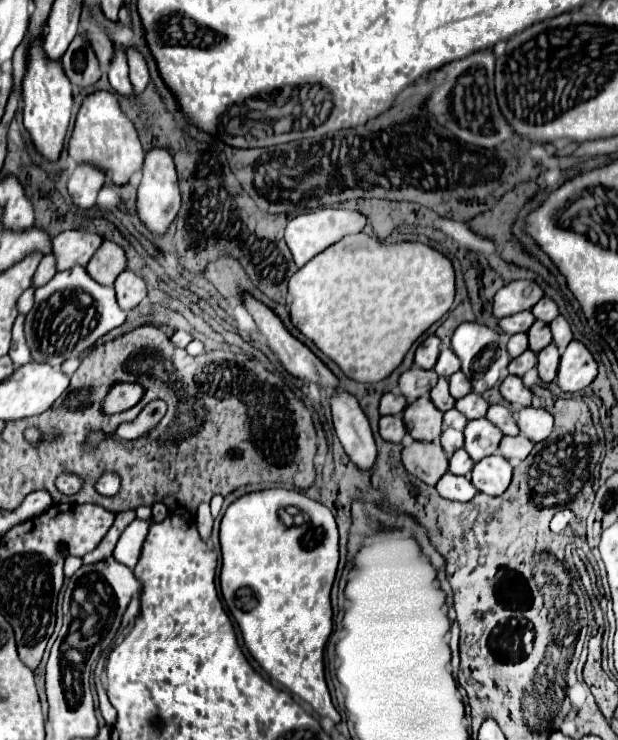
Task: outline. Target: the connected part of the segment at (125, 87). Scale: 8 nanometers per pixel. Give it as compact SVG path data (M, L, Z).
M114 42L114 54L112 54L112 62L110 62L110 72L108 72L108 80L112 84L114 90L118 90L124 96L130 96L132 86L128 80L128 62L126 62L126 52L120 48L118 42Z

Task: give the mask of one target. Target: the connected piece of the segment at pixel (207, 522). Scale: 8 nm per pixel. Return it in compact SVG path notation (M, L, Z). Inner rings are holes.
M200 504L198 514L196 514L196 526L198 526L198 534L200 538L206 542L210 532L212 532L212 516L210 516L210 506L208 504Z

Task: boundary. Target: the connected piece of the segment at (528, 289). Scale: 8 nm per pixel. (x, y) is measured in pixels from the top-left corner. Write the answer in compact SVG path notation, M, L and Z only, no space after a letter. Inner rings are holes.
M528 280L510 282L496 292L492 314L496 318L518 314L518 312L530 310L540 298L542 298L542 288L538 284L528 282Z

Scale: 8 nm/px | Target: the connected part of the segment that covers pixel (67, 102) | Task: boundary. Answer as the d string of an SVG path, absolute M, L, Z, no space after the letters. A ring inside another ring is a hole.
M34 42L30 48L30 60L28 70L22 82L22 94L24 94L24 126L32 138L32 144L36 152L48 160L56 162L64 148L64 138L70 124L70 110L72 110L72 90L70 82L62 72L60 62L46 60L46 54L42 50L42 42Z

